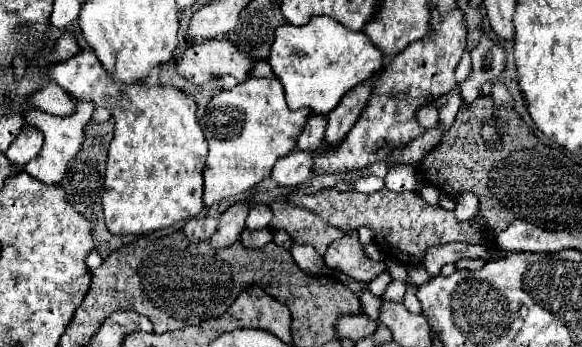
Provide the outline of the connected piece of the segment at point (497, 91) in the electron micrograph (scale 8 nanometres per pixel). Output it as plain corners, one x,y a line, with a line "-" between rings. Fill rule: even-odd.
496,83
496,85
494,85
494,89
492,89
492,99
494,99
496,103
500,103
500,105
512,107
512,97
510,97
508,89
506,89
502,83

